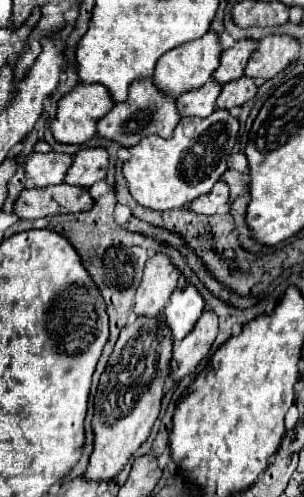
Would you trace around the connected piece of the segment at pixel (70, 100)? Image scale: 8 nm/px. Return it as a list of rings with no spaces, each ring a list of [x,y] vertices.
[[[78,84],[58,102],[52,132],[58,142],[84,144],[96,134],[96,124],[110,112],[114,100],[102,84]]]

